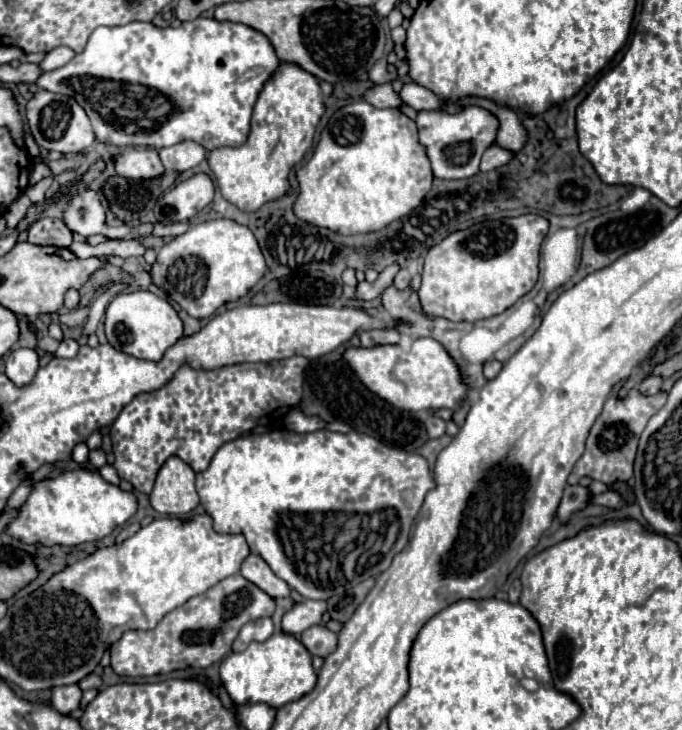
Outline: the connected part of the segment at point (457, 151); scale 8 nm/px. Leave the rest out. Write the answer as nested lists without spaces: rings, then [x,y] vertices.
[[[465,107],[457,113],[419,111],[415,123],[419,127],[419,143],[427,151],[433,175],[439,179],[463,179],[479,173],[481,157],[495,143],[499,131],[499,121],[483,107]]]

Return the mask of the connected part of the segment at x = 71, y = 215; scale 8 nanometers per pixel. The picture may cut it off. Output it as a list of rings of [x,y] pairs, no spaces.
[[[93,191],[79,193],[73,201],[69,201],[69,209],[65,211],[65,225],[85,237],[95,233],[103,233],[107,237],[123,237],[123,229],[105,227],[105,209]]]

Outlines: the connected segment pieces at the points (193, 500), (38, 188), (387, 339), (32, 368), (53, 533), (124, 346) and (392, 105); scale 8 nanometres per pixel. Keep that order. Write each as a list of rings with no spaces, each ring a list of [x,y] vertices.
[[[179,457],[167,459],[157,475],[155,487],[149,495],[155,511],[163,515],[185,515],[199,505],[195,489],[195,471],[179,461]]]
[[[49,177],[49,179],[43,179],[41,183],[37,183],[35,187],[27,187],[27,195],[29,195],[29,199],[35,203],[35,205],[41,205],[43,203],[43,199],[45,199],[45,191],[49,189],[49,185],[51,185],[51,181],[53,181],[53,177]]]
[[[373,329],[359,333],[361,347],[377,347],[377,345],[395,345],[399,343],[399,331],[397,329]]]
[[[17,349],[9,355],[5,363],[5,375],[17,385],[25,387],[33,381],[35,373],[39,369],[39,357],[35,349]]]
[[[73,469],[53,479],[33,483],[27,501],[19,507],[19,515],[7,523],[5,533],[27,545],[79,545],[99,541],[115,527],[123,525],[137,511],[137,497],[107,483],[97,471]]]
[[[135,291],[135,293],[119,293],[109,303],[105,315],[105,335],[109,345],[115,347],[117,351],[123,351],[135,359],[161,361],[165,351],[173,347],[185,333],[183,321],[179,319],[171,303],[149,291]]]
[[[383,83],[383,85],[369,89],[365,93],[365,101],[371,103],[373,107],[379,107],[379,109],[399,109],[401,105],[405,105],[403,99],[399,97],[399,93],[393,91],[391,83]]]

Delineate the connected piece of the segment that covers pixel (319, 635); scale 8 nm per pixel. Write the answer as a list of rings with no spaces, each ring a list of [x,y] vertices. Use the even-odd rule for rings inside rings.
[[[313,625],[311,629],[301,633],[301,643],[307,647],[311,655],[327,657],[337,645],[337,635],[325,629],[323,625]]]

